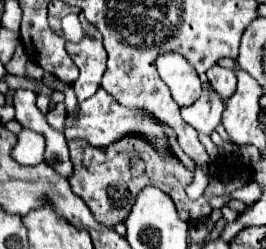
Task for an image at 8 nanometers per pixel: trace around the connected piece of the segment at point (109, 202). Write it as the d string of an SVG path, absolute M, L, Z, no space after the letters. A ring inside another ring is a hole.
M125 137L123 141L117 141L103 149L95 149L87 141L75 139L75 141L69 141L69 153L73 157L73 177L69 177L73 193L79 195L87 203L95 221L109 229L113 229L117 223L123 223L125 217L129 217L129 209L133 209L133 201L135 201L137 193L145 185L159 187L161 191L171 195L173 203L177 205L177 213L183 221L199 221L211 213L211 207L207 203L209 197L229 195L231 191L239 189L245 181L243 167L239 167L239 163L235 163L238 161L229 162L227 159L223 159L218 163L218 171L222 168L228 169L231 174L229 180L223 180L218 174L212 175L211 183L205 189L203 197L197 201L191 201L185 195L185 187L193 181L193 173L189 169L185 169L183 163L175 157L165 157L165 159L159 157L157 151L141 137Z

